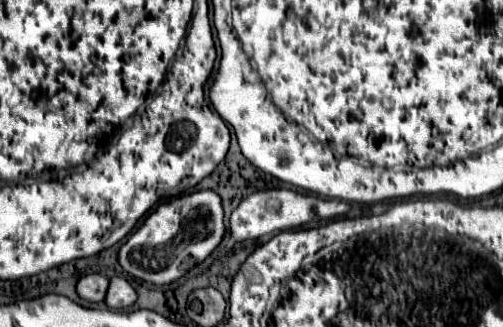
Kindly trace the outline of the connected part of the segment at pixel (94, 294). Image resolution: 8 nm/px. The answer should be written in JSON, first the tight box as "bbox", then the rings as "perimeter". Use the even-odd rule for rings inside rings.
{"bbox":[78,273,110,303],"perimeter":[[[92,273],[92,275],[84,275],[78,281],[78,295],[82,299],[88,299],[92,303],[102,303],[106,299],[106,291],[108,291],[110,279],[106,275],[100,273]]]}

